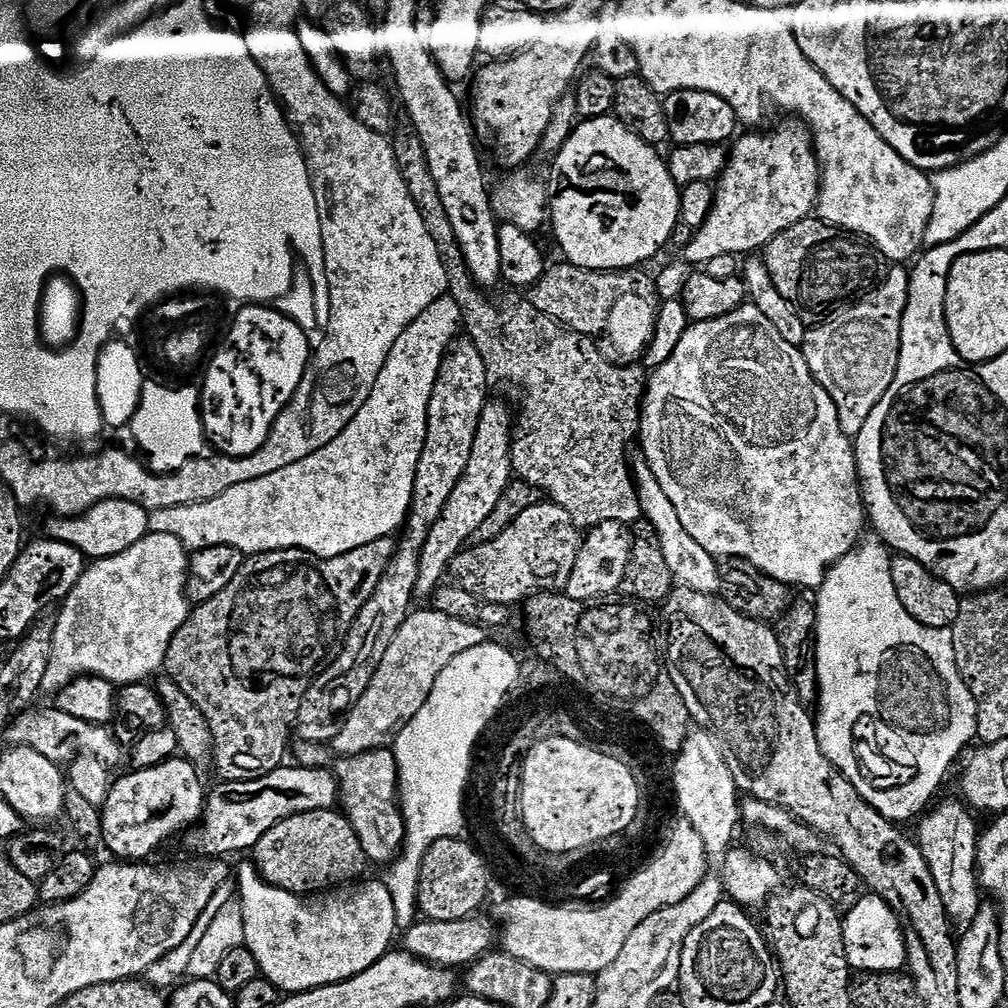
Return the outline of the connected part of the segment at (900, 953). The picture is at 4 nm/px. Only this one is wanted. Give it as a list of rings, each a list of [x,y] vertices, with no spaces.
[[[864,894],[856,902],[857,904],[849,910],[848,916],[846,912],[842,920],[844,949],[849,969],[857,973],[900,972],[905,967],[908,955],[906,954],[904,929],[900,926],[896,911],[881,896]]]

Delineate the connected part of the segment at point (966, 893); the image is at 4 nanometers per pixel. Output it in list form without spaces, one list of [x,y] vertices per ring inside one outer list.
[[[944,800],[934,812],[929,811],[925,815],[926,821],[914,832],[914,836],[930,866],[930,874],[934,874],[934,882],[938,886],[938,894],[942,894],[949,920],[957,925],[967,926],[972,923],[982,906],[982,885],[976,862],[980,826],[977,826],[975,815],[968,806],[957,800]]]

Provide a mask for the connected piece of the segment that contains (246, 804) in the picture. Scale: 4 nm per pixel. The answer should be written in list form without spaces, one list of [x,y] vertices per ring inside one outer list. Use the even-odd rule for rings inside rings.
[[[281,766],[257,780],[220,782],[206,796],[204,815],[198,826],[187,833],[188,844],[200,848],[204,858],[224,858],[226,854],[247,853],[255,848],[266,830],[274,830],[278,822],[294,818],[294,814],[327,812],[338,804],[340,785],[327,767],[301,768]]]

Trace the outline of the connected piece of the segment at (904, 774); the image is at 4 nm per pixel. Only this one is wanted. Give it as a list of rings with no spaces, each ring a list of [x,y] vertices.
[[[879,538],[868,539],[861,539],[853,552],[843,556],[833,568],[828,570],[823,584],[815,593],[815,596],[817,596],[814,597],[816,606],[814,647],[816,649],[816,673],[820,679],[818,689],[818,709],[820,708],[820,713],[815,713],[814,716],[816,737],[820,743],[822,754],[826,754],[829,762],[850,781],[854,790],[858,790],[858,794],[867,804],[874,806],[874,810],[881,812],[888,820],[904,822],[900,820],[908,820],[921,811],[920,816],[929,807],[927,804],[931,802],[932,795],[939,790],[940,783],[947,778],[952,763],[960,756],[960,751],[971,740],[975,741],[977,739],[978,718],[976,717],[974,694],[970,694],[970,690],[956,665],[951,628],[927,628],[922,626],[922,622],[918,622],[914,618],[910,618],[910,614],[906,614],[906,606],[902,606],[902,602],[898,602],[898,590],[894,590],[894,578],[892,577],[893,553],[883,540]]]

